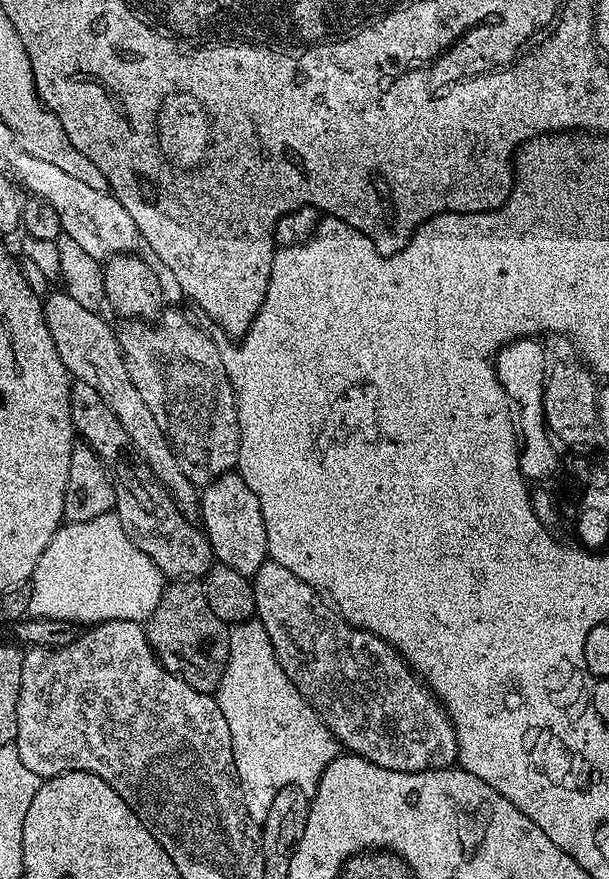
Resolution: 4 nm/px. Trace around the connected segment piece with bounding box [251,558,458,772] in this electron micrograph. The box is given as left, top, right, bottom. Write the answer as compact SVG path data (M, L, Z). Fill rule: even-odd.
M271 558L251 577L251 584L256 603L255 619L266 630L270 646L280 659L286 678L290 678L292 685L311 704L320 721L351 755L366 758L386 770L403 772L451 768L457 763L456 731L445 706L436 699L430 688L412 680L407 668L393 656L391 649L374 639L372 632L355 628L335 607L315 608L308 601L310 592L306 585L290 574L286 566ZM388 724L392 724L392 728L400 728L400 732L388 732Z

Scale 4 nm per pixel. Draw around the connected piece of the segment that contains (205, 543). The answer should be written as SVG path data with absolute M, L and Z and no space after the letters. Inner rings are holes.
M164 498L161 504L151 505L149 516L144 516L144 512L136 512L136 516L128 520L126 534L138 546L138 550L145 552L157 564L165 577L199 581L214 565L211 544L196 524L197 529L184 519L185 513L171 499Z

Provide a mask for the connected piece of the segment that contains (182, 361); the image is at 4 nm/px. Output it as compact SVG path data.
M165 310L160 313L155 322L128 322L123 325L125 328L118 332L121 354L124 356L125 366L129 370L130 378L133 379L134 386L138 388L142 402L146 402L146 406L150 408L153 418L161 427L162 434L168 440L174 451L179 466L184 472L186 478L192 484L197 486L205 486L211 484L213 480L218 479L222 475L231 473L236 468L236 459L240 453L240 423L236 421L236 394L232 390L232 384L228 380L228 375L224 369L224 358L221 349L216 349L216 344L195 324L192 320L187 320L180 312L171 312Z

